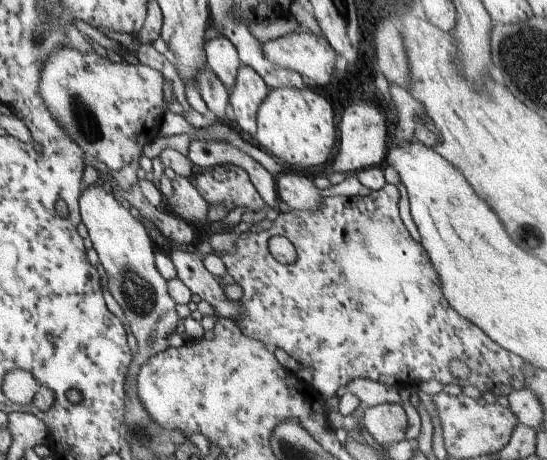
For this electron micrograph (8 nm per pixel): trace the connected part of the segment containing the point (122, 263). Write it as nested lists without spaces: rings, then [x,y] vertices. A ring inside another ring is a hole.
[[[98,181],[82,190],[79,203],[82,223],[87,227],[93,249],[107,272],[109,292],[123,310],[131,333],[137,340],[138,350],[128,369],[128,378],[135,384],[144,362],[149,362],[149,358],[170,347],[169,337],[176,332],[179,324],[176,303],[168,294],[167,281],[157,271],[153,244],[145,226],[131,216],[123,200]]]

